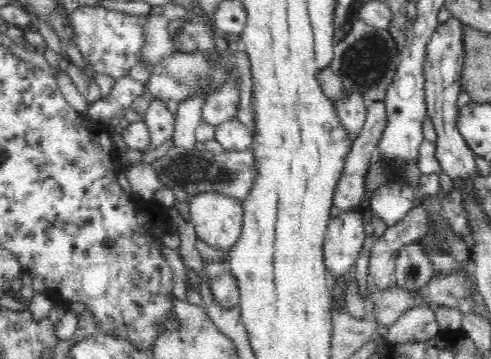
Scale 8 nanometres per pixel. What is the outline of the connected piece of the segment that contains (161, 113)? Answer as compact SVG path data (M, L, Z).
M146 87L143 94L152 97L152 103L148 106L144 114L144 121L149 127L151 144L146 148L146 152L159 148L161 144L168 144L172 138L176 116L173 112L165 107L165 103L159 98L154 98L152 94L148 94Z

